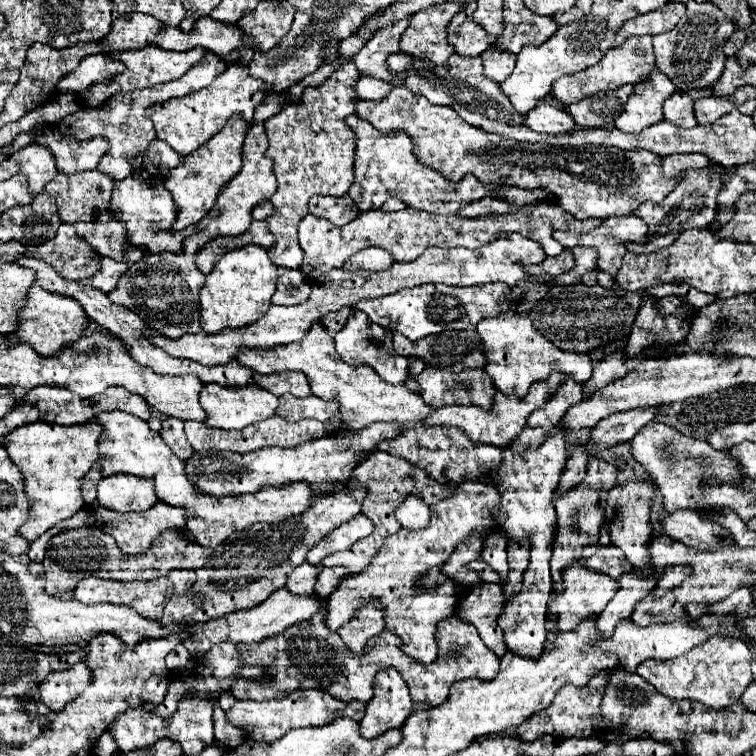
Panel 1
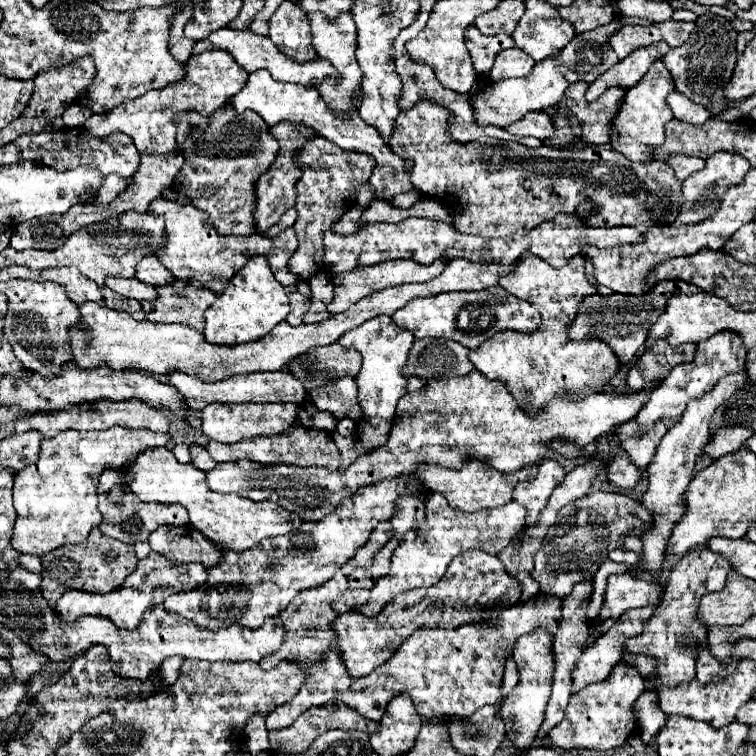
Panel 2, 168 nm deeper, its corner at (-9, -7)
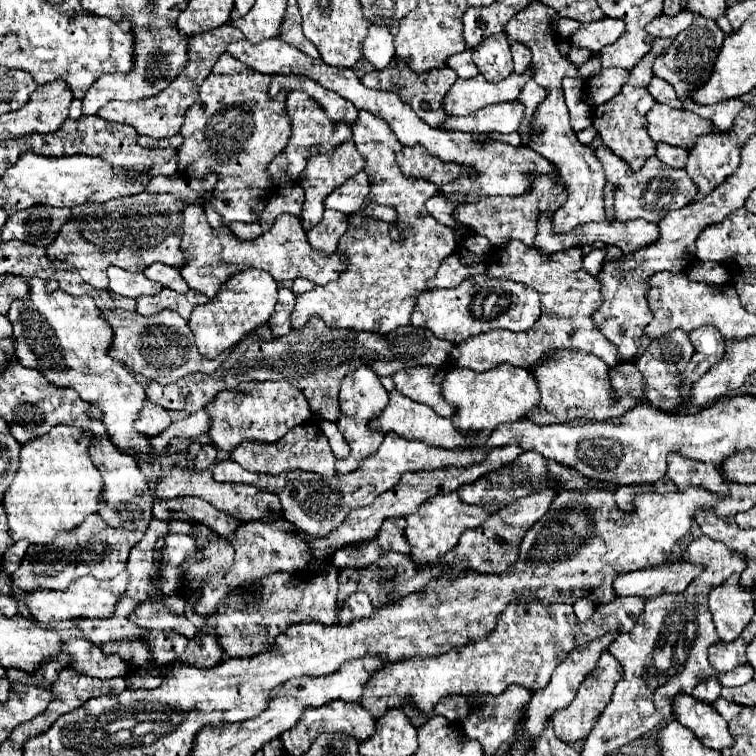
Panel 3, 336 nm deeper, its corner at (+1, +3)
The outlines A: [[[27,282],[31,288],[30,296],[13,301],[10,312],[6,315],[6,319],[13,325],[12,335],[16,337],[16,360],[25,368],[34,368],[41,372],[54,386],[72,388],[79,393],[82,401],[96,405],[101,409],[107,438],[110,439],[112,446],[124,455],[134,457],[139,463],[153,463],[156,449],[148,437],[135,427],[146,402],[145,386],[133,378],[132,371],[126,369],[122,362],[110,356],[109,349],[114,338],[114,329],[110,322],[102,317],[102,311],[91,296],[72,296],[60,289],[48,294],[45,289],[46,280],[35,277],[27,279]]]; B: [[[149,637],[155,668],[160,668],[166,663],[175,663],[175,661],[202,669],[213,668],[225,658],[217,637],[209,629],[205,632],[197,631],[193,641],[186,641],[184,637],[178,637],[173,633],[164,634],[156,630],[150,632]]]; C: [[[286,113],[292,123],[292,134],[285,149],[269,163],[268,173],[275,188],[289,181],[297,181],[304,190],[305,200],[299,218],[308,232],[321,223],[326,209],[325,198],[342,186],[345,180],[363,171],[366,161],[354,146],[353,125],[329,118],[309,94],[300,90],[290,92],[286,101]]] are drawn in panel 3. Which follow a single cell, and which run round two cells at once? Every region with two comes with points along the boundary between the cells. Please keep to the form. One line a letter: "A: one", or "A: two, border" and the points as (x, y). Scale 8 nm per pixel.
A: one
B: one
C: two, border (352, 141), (341, 143), (329, 153), (317, 153), (312, 156), (297, 180)

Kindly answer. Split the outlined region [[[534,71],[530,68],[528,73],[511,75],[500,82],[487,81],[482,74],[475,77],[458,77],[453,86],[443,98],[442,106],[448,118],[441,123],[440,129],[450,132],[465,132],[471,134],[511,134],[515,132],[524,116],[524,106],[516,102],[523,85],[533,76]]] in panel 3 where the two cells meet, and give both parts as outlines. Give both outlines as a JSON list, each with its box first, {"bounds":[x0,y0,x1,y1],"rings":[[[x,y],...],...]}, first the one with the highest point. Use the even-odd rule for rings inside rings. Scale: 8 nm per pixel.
[{"bounds":[443,68,533,117],"rings":[[[531,68],[528,73],[511,73],[497,83],[487,81],[480,73],[471,78],[458,77],[443,98],[443,110],[448,115],[465,117],[493,104],[516,101],[533,73]]]},{"bounds":[440,101,524,134],"rings":[[[511,101],[493,104],[472,113],[470,116],[453,116],[441,123],[440,129],[471,134],[511,134],[515,132],[524,116],[524,106]]]}]

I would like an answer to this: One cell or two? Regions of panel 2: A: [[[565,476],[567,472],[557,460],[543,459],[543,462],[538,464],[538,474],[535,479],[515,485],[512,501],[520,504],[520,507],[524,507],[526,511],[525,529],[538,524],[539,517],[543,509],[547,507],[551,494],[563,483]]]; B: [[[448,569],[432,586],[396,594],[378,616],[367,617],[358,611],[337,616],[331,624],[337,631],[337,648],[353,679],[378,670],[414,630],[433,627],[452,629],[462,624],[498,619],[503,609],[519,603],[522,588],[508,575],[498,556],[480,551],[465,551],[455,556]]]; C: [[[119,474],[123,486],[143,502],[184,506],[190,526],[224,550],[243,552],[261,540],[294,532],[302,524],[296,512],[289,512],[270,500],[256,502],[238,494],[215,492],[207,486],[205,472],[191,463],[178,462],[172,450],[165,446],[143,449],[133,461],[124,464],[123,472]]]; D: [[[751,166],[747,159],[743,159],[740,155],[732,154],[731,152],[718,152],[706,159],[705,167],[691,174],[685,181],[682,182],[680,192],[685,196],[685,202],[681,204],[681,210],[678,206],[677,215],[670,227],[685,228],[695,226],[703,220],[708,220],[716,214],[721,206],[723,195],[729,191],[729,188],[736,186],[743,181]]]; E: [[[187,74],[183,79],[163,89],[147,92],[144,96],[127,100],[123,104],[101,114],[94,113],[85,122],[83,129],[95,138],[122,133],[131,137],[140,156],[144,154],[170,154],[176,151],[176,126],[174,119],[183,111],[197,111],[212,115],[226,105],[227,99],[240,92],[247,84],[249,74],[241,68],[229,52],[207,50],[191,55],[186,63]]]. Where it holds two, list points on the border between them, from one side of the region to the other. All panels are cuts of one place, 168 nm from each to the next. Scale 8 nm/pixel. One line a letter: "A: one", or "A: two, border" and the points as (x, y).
A: one
B: one
C: one
D: one
E: one

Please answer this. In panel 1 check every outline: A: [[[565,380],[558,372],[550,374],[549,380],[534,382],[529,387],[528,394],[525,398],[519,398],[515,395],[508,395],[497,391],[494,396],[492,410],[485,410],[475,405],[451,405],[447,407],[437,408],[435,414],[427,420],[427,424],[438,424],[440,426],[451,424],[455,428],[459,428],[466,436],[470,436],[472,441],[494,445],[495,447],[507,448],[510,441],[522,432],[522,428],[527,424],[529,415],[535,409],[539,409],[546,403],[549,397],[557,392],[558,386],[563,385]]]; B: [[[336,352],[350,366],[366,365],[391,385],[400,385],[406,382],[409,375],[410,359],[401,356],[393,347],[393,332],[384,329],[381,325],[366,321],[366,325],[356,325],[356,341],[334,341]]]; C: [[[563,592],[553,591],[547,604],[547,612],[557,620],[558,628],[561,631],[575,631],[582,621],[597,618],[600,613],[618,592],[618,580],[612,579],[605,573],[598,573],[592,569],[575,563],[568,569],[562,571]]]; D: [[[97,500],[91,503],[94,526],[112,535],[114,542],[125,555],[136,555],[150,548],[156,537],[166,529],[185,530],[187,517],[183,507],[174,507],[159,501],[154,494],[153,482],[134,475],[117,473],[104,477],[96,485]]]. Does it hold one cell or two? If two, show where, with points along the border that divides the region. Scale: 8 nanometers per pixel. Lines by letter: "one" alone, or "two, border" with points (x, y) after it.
A: one
B: one
C: one
D: two, border (97, 499), (100, 505), (120, 512), (144, 511), (158, 501)

